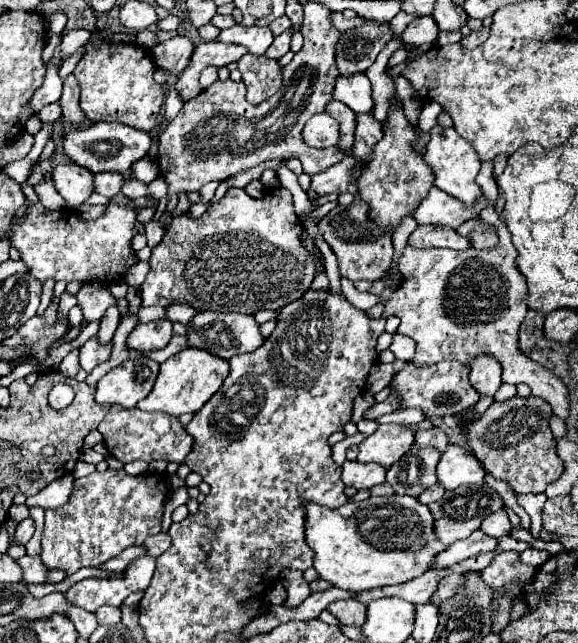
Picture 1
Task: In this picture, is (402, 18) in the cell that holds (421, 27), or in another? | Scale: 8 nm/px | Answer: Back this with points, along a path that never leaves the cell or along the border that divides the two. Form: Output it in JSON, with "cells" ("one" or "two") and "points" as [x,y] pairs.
{"cells":"two","points":[[400,37],[401,33],[407,28],[407,25],[413,19],[417,19],[417,17]]}

